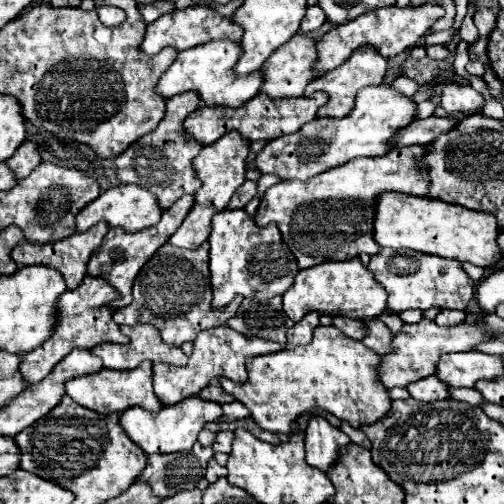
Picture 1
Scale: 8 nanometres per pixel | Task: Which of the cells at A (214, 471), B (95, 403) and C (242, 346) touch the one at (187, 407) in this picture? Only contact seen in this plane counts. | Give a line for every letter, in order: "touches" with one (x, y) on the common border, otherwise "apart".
A: apart
B: touches (143, 408)
C: touches (181, 400)

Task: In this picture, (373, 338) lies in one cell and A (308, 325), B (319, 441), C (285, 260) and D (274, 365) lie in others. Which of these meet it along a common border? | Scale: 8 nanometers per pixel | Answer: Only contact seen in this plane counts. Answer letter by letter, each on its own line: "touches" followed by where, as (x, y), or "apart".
A: apart
B: apart
C: apart
D: touches (370, 348)

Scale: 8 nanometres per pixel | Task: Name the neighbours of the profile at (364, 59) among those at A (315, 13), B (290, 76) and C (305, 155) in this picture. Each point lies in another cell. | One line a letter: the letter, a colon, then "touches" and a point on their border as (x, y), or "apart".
A: apart
B: touches (308, 82)
C: touches (354, 103)

